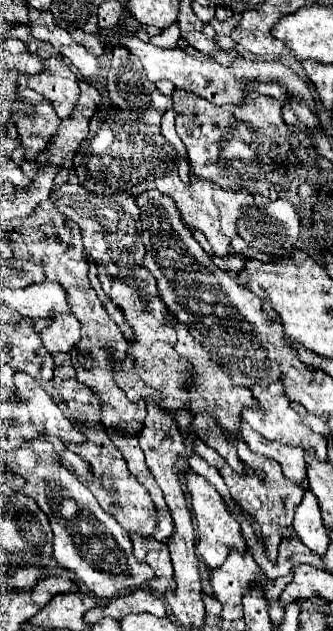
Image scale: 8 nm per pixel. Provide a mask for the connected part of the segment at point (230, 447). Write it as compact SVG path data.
M173 320L173 326L177 330L177 344L175 350L179 354L183 354L183 358L191 358L193 366L195 366L195 382L191 382L191 410L195 414L193 420L193 430L199 434L199 438L211 446L213 450L217 450L225 462L239 474L245 472L245 464L239 462L237 456L237 448L235 442L241 440L241 422L243 422L243 410L259 410L259 404L255 402L251 390L243 388L243 386L233 386L231 380L227 378L227 374L221 370L219 364L215 364L209 354L201 348L199 342L195 342L187 330L187 326L183 326L179 320Z

